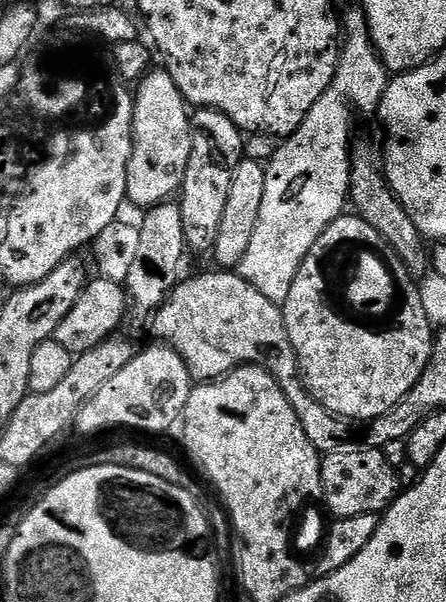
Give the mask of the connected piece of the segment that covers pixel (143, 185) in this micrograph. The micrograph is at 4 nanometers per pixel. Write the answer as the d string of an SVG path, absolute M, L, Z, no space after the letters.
M154 69L146 74L133 96L134 144L126 166L126 197L131 204L134 202L141 209L149 209L173 200L182 189L192 152L192 115L185 97L176 89L176 81L172 81L164 69Z

